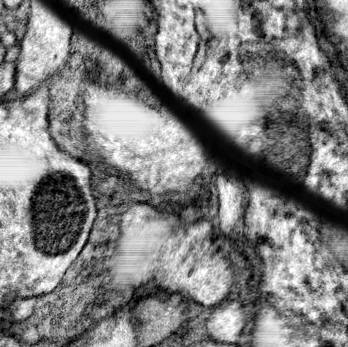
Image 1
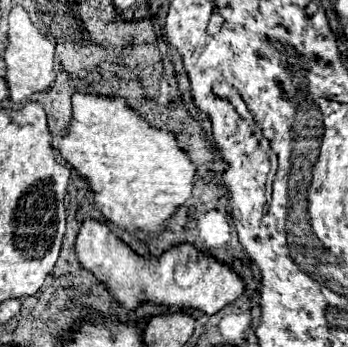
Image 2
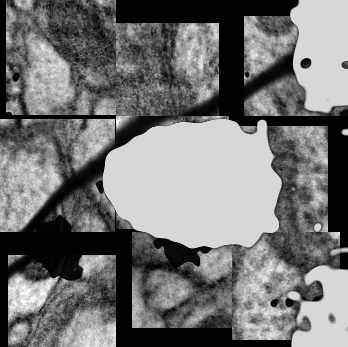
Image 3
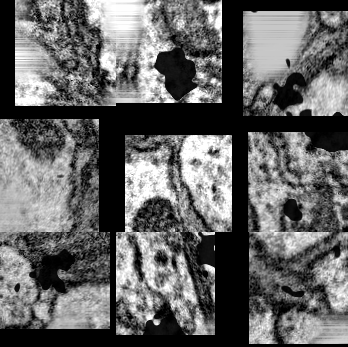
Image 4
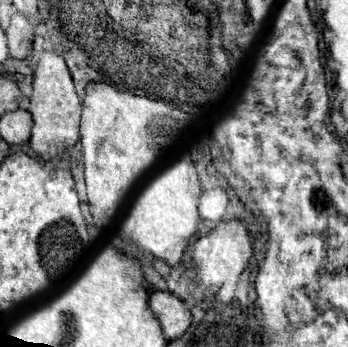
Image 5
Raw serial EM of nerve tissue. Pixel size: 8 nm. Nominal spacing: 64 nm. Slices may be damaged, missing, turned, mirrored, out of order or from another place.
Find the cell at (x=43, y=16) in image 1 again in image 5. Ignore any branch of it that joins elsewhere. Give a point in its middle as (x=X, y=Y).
(x=57, y=107)

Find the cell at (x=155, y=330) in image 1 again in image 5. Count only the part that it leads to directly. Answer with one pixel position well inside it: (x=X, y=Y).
(x=171, y=310)

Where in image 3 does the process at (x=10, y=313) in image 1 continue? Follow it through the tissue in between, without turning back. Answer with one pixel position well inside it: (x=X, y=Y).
(x=18, y=334)

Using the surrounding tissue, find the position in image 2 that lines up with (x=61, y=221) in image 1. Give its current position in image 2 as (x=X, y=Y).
(x=38, y=228)

